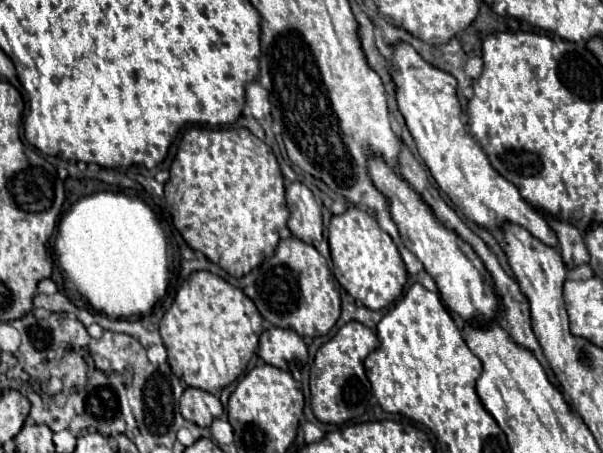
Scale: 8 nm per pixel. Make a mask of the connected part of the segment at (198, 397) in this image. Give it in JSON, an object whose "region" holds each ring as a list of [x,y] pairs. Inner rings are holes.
{"region":[[[195,387],[185,389],[181,397],[181,415],[185,417],[185,421],[191,421],[199,427],[209,427],[213,419],[221,417],[221,413],[223,405],[215,395]]]}

